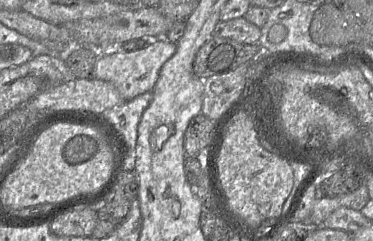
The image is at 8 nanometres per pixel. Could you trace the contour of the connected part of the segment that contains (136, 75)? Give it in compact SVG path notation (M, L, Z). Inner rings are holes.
M165 35L135 51L104 54L95 63L94 77L112 83L123 98L129 101L145 92L152 92L163 65L176 50L177 43L169 41Z

